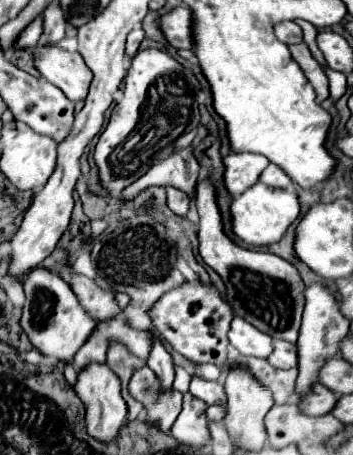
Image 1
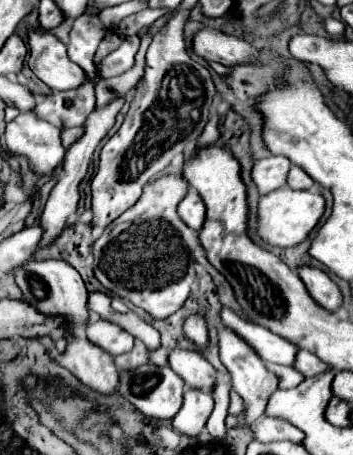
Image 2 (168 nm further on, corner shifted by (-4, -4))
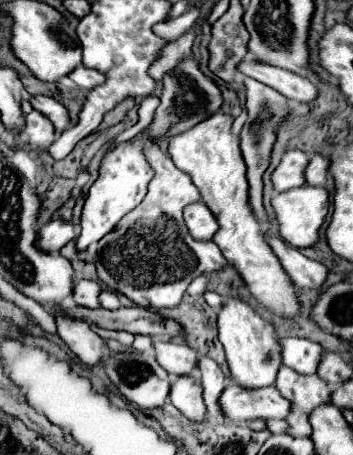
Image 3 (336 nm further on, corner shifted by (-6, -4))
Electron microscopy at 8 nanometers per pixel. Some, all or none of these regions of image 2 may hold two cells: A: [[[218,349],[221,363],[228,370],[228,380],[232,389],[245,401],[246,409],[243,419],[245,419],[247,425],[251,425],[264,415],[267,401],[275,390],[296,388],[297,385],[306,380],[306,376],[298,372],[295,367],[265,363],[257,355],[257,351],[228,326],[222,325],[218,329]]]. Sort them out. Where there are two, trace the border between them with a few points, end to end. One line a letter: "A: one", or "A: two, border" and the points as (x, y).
A: two, border (266, 363), (265, 366), (276, 376), (278, 388)

